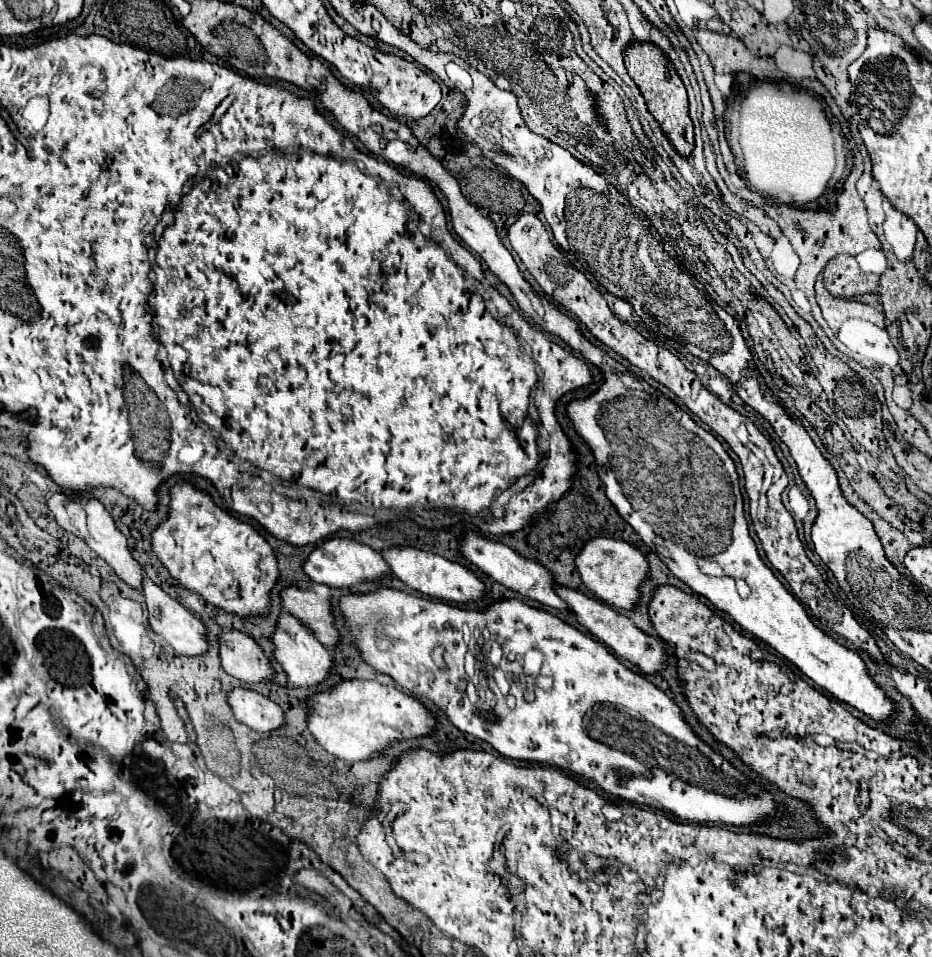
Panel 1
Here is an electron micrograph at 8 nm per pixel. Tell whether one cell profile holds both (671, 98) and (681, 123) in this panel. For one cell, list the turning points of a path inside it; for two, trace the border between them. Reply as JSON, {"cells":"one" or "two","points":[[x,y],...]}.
{"cells":"one","points":[[677,111]]}

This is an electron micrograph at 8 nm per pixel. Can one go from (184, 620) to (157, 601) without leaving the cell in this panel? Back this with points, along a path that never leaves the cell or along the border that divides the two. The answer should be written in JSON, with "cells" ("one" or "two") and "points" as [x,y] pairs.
{"cells":"one","points":[[169,611]]}

